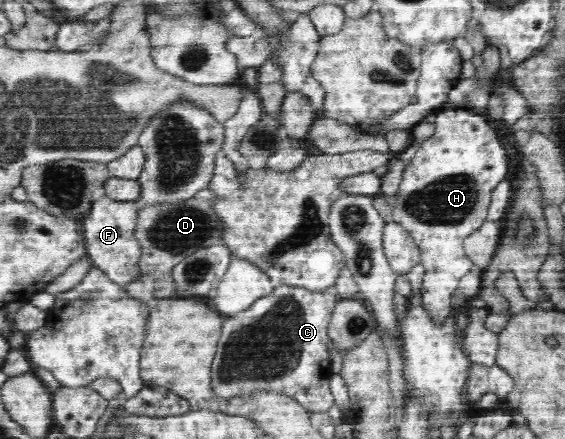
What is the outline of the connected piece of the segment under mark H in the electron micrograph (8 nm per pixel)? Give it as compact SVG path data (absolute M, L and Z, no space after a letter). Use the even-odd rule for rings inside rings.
M445 107L436 113L433 136L427 138L418 145L418 149L410 163L404 166L403 178L400 179L399 187L396 188L397 200L395 200L395 208L393 208L393 221L398 222L405 230L407 230L409 235L413 237L415 244L419 247L419 260L421 265L425 267L423 288L420 293L422 295L421 305L425 306L425 309L433 315L434 322L438 322L438 324L443 324L443 322L445 322L444 318L447 315L453 314L451 306L452 294L457 290L460 278L463 278L463 275L475 268L473 261L465 254L463 242L467 236L471 236L471 234L477 232L477 230L481 228L483 222L485 222L493 188L507 178L507 168L509 168L509 164L507 163L507 151L503 149L503 144L499 141L497 132L491 128L489 118L486 115L480 115L475 112L470 112L469 110L450 107Z

